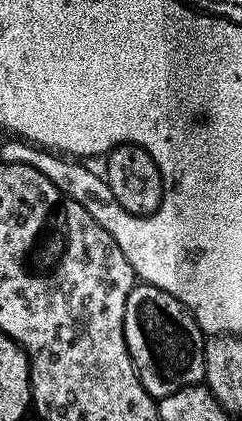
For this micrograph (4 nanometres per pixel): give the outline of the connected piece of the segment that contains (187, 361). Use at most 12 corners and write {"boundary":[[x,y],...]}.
{"boundary":[[160,286],[126,296],[124,339],[159,400],[204,382],[205,335]]}

